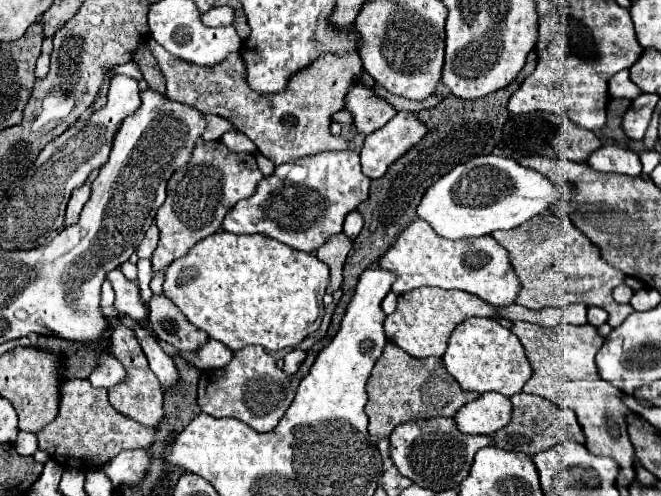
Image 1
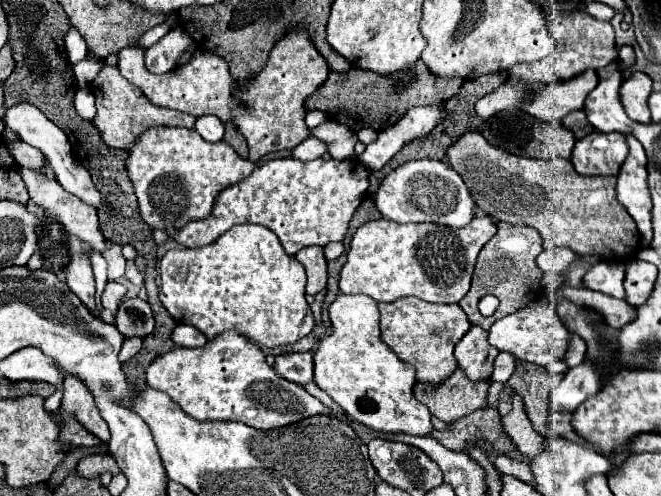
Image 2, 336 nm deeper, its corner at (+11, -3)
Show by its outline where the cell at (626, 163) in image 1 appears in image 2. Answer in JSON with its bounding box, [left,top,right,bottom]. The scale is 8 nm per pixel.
[571,132,629,176]

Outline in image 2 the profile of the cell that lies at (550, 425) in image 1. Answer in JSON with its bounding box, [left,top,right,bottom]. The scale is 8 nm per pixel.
[431,408,513,454]

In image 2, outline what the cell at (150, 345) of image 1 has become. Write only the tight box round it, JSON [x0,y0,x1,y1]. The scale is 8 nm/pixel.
[103,282,127,312]

